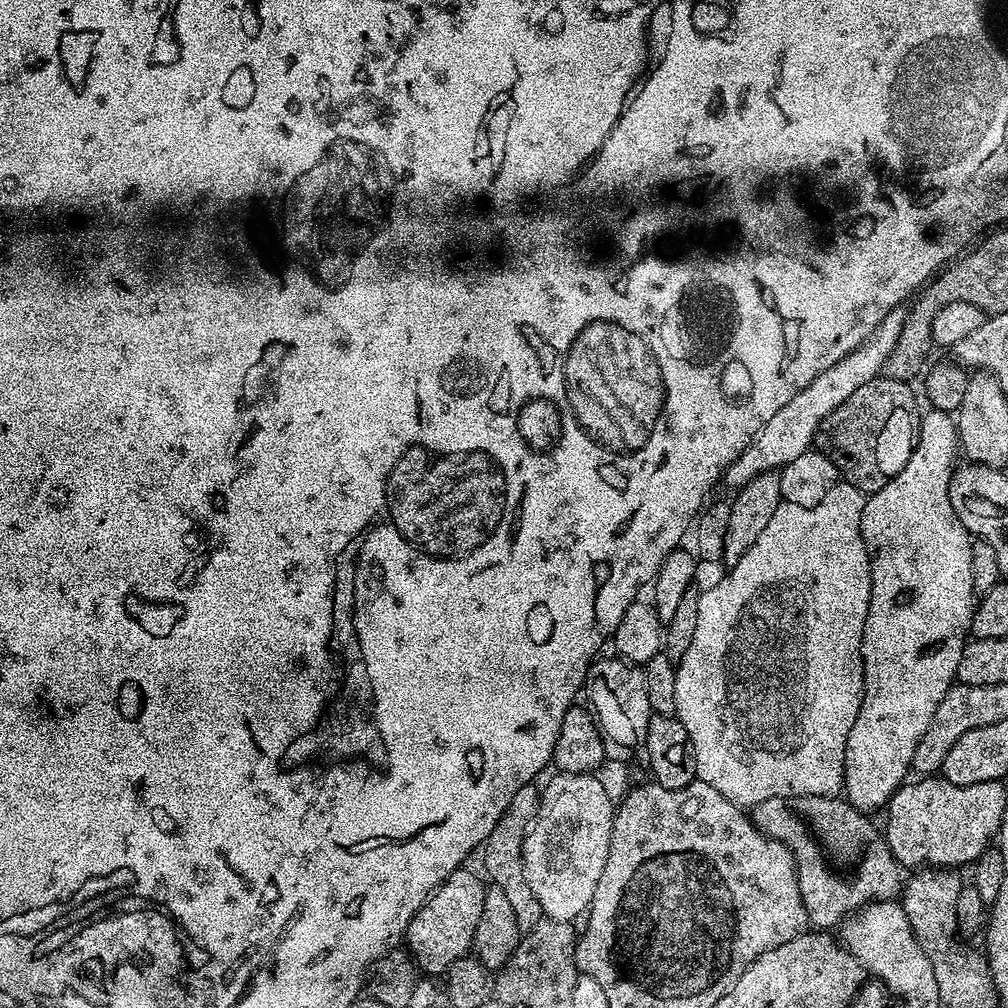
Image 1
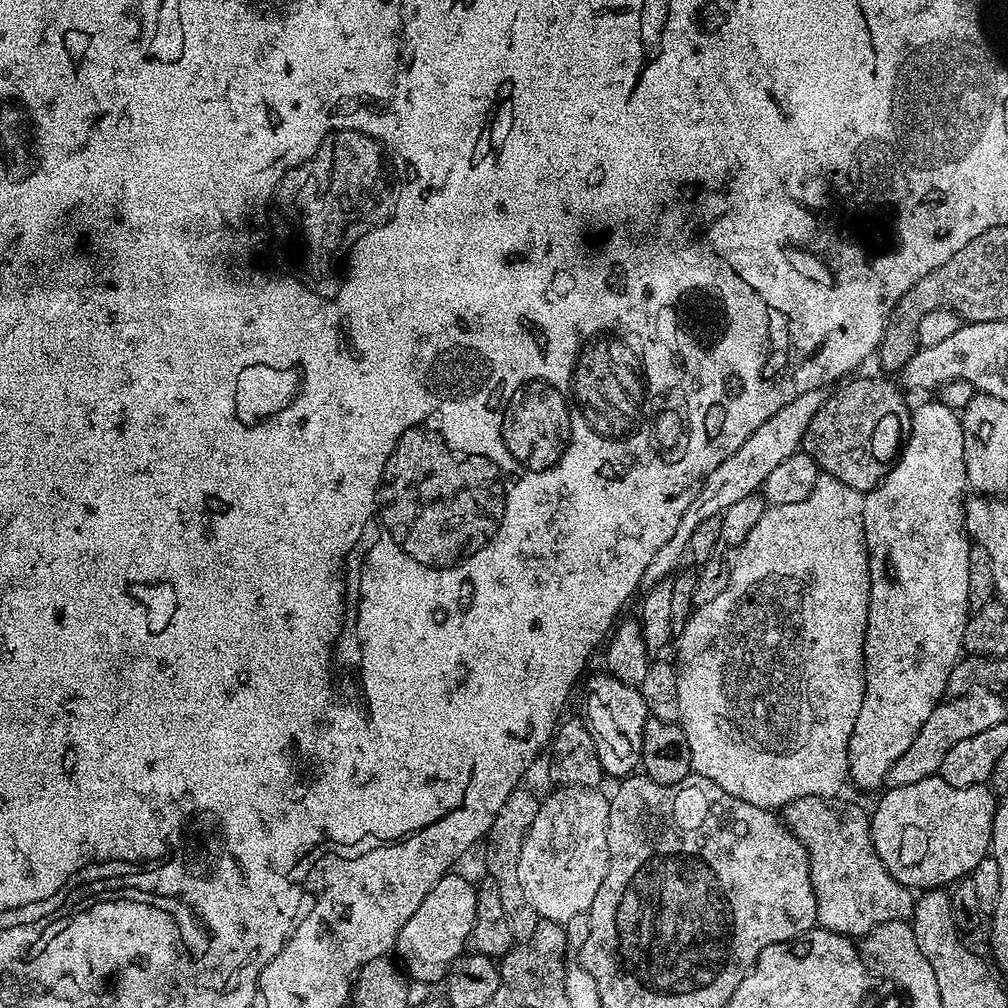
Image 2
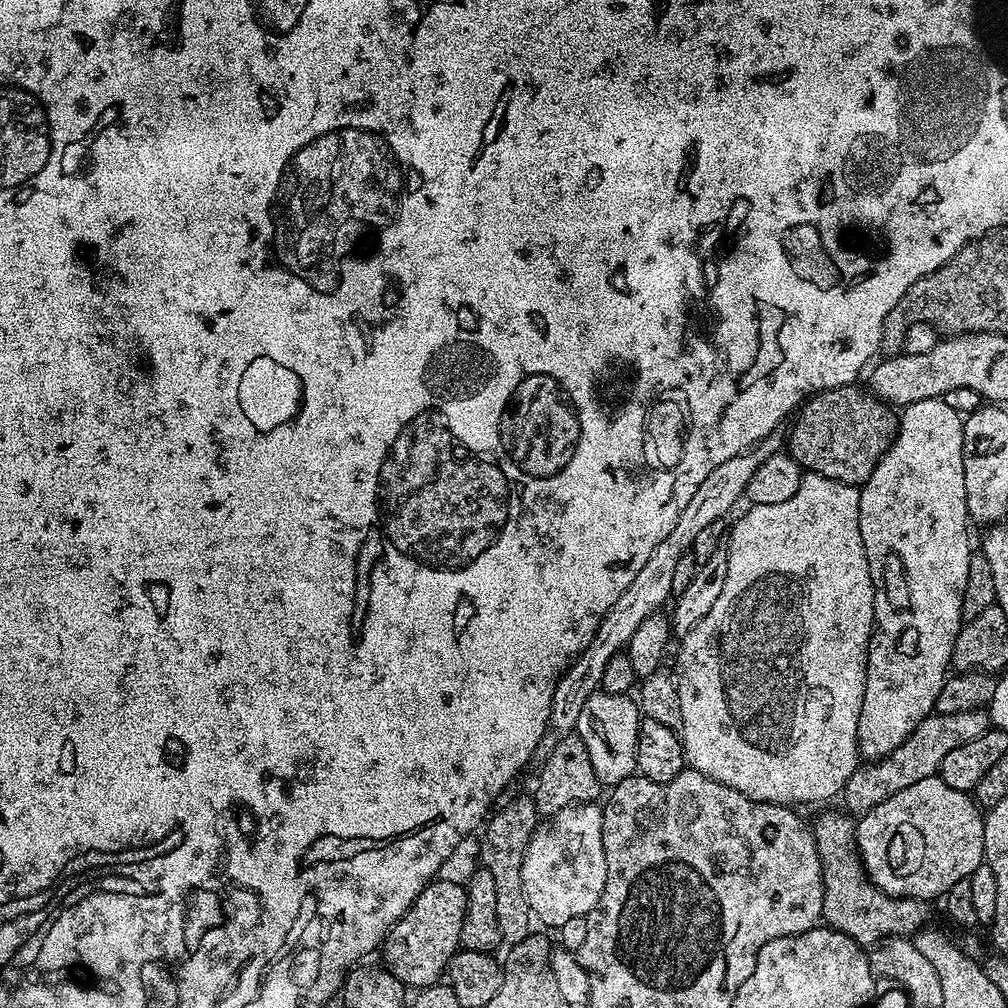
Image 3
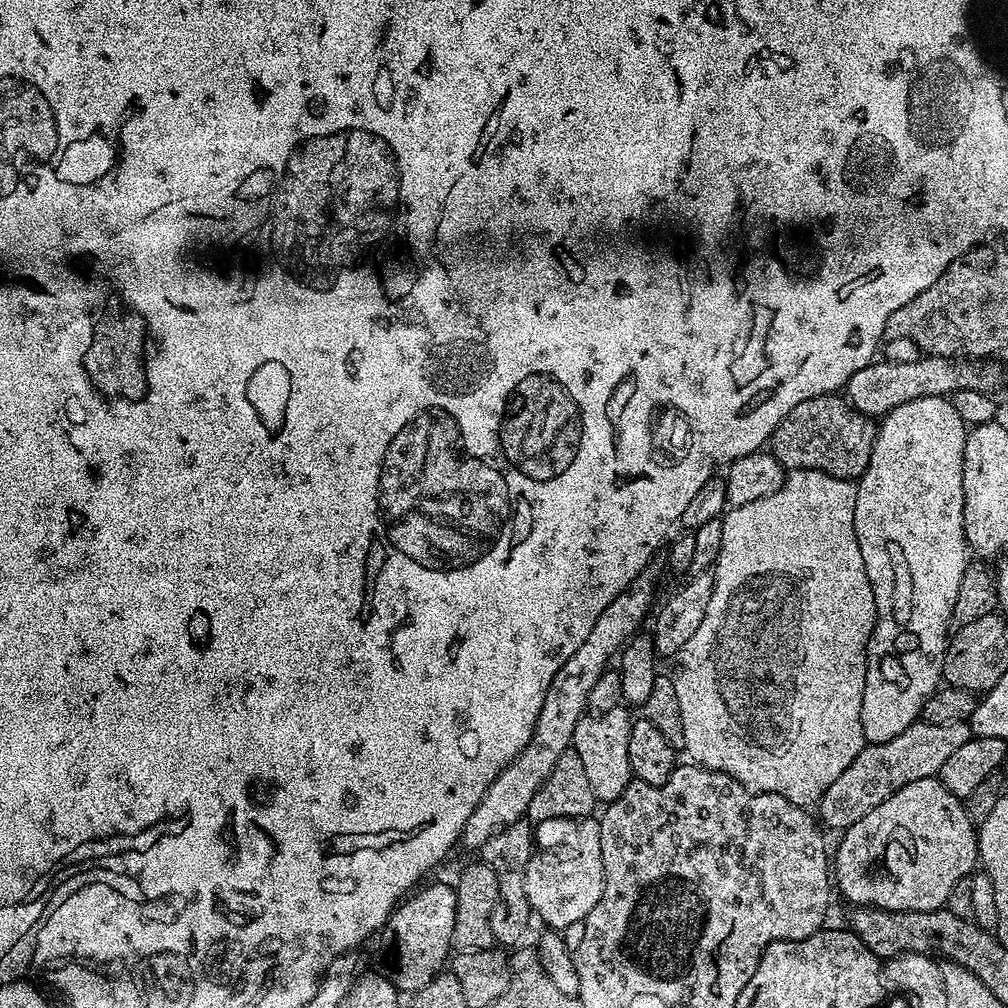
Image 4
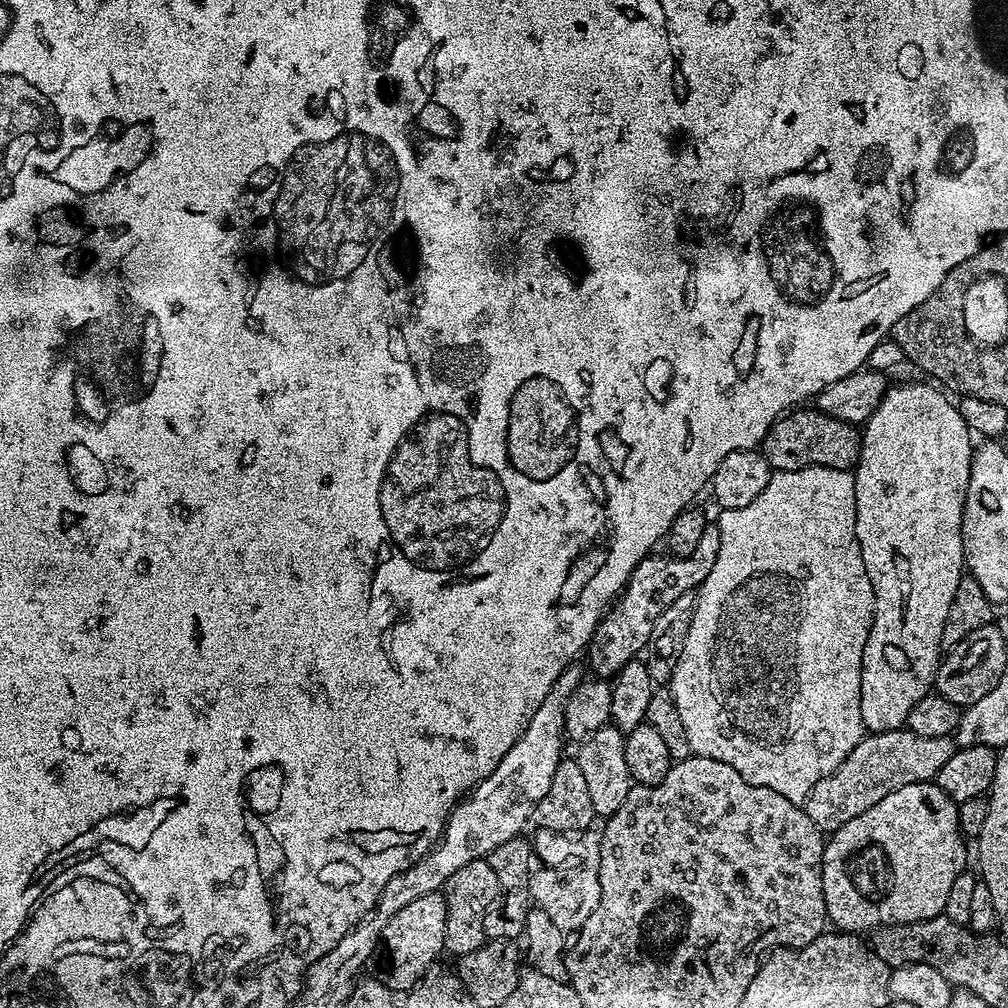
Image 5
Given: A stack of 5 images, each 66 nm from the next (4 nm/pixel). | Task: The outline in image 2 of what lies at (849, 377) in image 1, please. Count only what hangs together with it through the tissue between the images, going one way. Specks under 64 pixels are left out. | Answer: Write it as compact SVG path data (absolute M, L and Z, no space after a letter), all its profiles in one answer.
M821 388L800 394L798 398L794 398L794 402L788 402L777 414L758 426L754 434L750 434L734 454L707 475L694 502L690 502L690 506L686 506L686 514L682 514L682 522L678 522L678 530L674 530L674 538L670 538L670 542L666 542L666 546L662 546L658 550L658 554L654 554L654 562L650 562L650 566L646 566L645 585L655 586L665 583L681 567L680 559L683 558L684 551L689 551L694 530L698 530L698 526L702 526L702 522L706 522L706 518L720 516L727 508L734 506L734 502L739 502L741 498L746 498L759 491L763 487L767 475L784 458L799 451L810 419L814 418L814 414L826 400L827 395Z

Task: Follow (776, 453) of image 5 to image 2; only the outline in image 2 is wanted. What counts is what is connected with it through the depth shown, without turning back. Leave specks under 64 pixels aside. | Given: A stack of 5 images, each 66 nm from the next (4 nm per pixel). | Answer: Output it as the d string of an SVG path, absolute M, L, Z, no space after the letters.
M872 376L856 379L841 383L835 389L837 392L831 393L810 419L802 451L816 463L821 473L867 494L878 487L897 459L910 423L910 404L904 401L905 393L895 383L875 380Z

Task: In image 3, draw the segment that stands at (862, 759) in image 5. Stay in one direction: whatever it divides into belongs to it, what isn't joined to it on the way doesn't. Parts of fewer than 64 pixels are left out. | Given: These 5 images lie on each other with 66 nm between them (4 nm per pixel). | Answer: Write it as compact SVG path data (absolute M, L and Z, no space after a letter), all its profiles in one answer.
M970 709L958 714L942 714L936 712L918 725L890 754L881 760L864 762L857 767L855 774L848 779L842 793L843 807L852 814L869 812L878 802L886 802L890 794L898 794L898 790L906 790L906 786L914 786L914 782L922 782L922 778L937 775L942 766L942 758L950 754L950 750L958 750L958 746L966 746L966 742L974 742L983 732L989 731L990 721L987 711Z

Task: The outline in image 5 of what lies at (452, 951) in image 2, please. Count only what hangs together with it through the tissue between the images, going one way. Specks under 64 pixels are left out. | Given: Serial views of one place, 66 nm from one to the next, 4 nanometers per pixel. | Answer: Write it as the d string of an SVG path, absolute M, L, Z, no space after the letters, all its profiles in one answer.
M440 892L434 894L422 894L422 898L414 898L410 906L402 906L390 922L380 931L380 942L378 945L378 961L380 960L380 972L378 979L386 987L391 988L393 993L407 994L428 975L432 964L444 952L444 939L446 938L446 902Z

